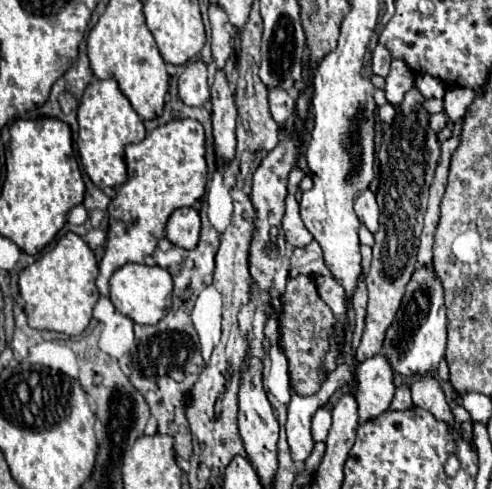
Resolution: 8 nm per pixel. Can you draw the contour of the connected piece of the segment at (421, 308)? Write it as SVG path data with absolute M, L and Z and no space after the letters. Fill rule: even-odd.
M416 265L412 281L406 287L396 321L386 333L384 355L392 363L398 375L426 375L434 371L446 351L446 307L444 307L444 287L436 277L432 267Z

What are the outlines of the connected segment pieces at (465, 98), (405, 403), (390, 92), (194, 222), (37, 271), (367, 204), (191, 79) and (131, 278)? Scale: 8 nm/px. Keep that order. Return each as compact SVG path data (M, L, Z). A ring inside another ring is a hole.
M454 87L452 91L446 91L446 95L444 95L444 113L448 115L448 121L446 121L446 127L436 133L440 143L452 137L454 125L462 119L468 103L472 103L472 95L476 95L476 91L468 91L466 87Z
M402 385L402 387L396 389L396 397L394 397L390 409L392 409L392 411L404 411L404 409L408 409L408 407L412 407L410 389L408 389L406 385Z
M394 59L390 75L386 77L386 99L396 105L402 103L406 91L412 85L414 85L414 75L412 75L412 71L408 71L408 65Z
M192 207L176 209L166 223L166 239L182 249L194 249L200 239L200 215Z
M66 233L54 249L40 255L20 273L20 295L26 301L24 311L32 327L66 335L80 335L88 327L92 309L100 297L94 283L96 275L98 261L88 243L76 233Z
M370 189L364 191L364 193L356 199L354 211L356 211L358 219L366 225L366 229L368 229L370 233L376 233L376 231L378 231L378 215L380 215L380 211L378 211L378 205L376 205L376 197L374 197L374 193L372 193Z
M204 61L190 63L178 79L178 95L186 105L202 107L210 99L208 73Z
M126 263L110 277L110 301L114 303L116 311L128 315L134 323L156 325L170 309L172 309L172 277L166 269L158 265L138 265Z

